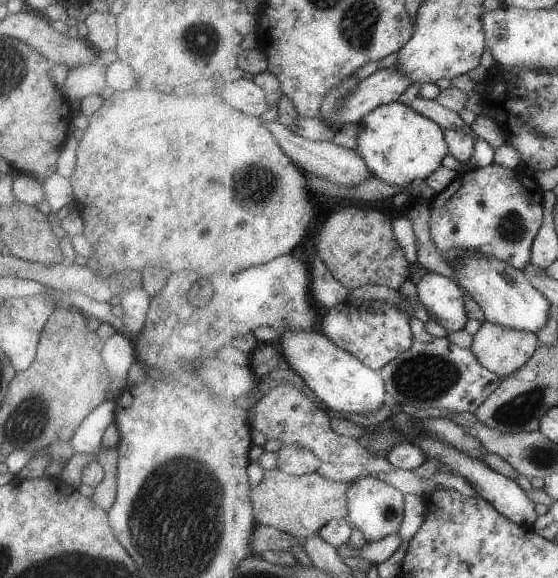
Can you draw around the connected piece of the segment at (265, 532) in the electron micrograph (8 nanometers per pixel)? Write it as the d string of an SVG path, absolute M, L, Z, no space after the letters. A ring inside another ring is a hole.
M257 523L250 542L250 548L251 552L255 555L265 555L270 551L290 552L291 545L296 542L297 539L302 539L303 541L300 545L304 546L305 538L295 538L277 528Z

